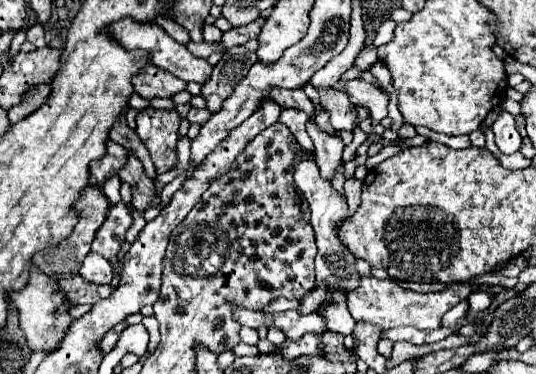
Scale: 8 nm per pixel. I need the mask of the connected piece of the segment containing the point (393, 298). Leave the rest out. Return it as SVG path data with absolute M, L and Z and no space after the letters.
M361 277L361 285L349 293L347 305L349 313L359 323L371 323L379 329L391 329L399 325L411 325L417 329L439 329L443 315L453 309L461 299L467 299L471 287L467 283L451 285L441 293L415 293L409 289L401 289L391 281L381 281L375 277Z

